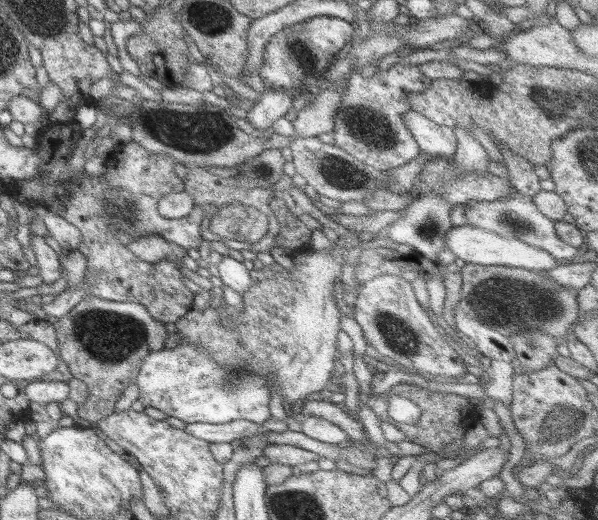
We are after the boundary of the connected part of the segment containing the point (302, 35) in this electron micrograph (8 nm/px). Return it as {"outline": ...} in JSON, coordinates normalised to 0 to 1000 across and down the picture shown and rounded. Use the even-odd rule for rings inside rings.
{"outline":[[[555,31],[522,33],[512,42],[475,52],[450,73],[440,102],[440,129],[433,133],[435,148],[445,171],[475,175],[493,187],[512,171],[508,156],[513,150],[542,152],[543,140],[557,125],[559,110],[590,75],[589,44]]]}

